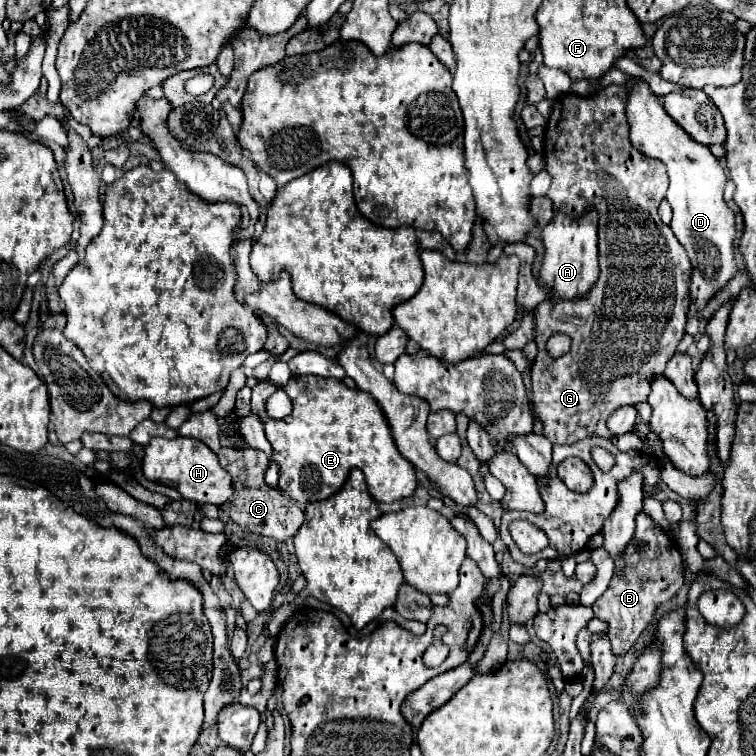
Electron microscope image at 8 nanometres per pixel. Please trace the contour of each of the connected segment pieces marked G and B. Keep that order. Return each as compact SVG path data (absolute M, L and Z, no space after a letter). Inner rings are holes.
M615 84L599 90L597 96L571 94L571 104L567 96L559 96L547 120L545 170L553 178L547 198L553 202L555 212L575 216L577 212L583 214L587 208L599 212L599 264L605 268L587 300L563 304L547 304L545 300L535 310L535 342L543 342L543 346L539 346L539 354L531 368L531 400L535 414L543 422L543 434L553 444L573 444L587 436L609 438L611 432L605 426L607 416L623 404L647 400L651 382L663 374L667 360L675 354L685 334L691 306L691 262L671 228L665 226L657 214L657 206L665 198L669 186L667 168L663 162L641 154L629 142L625 116L627 98L627 86ZM555 332L571 336L571 350L561 358L551 358L545 350L545 342Z
M639 512L635 536L627 546L627 552L623 552L623 556L625 556L625 568L619 572L619 576L613 576L605 594L597 598L597 602L593 604L595 614L599 614L601 620L609 624L609 640L615 656L627 654L627 650L635 644L639 634L653 620L655 608L671 600L679 592L685 576L677 544L645 512Z

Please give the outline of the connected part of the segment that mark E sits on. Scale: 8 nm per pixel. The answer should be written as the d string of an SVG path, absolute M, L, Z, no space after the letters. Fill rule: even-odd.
M291 376L283 390L293 402L293 414L283 420L273 420L265 412L265 400L275 388L271 382L261 380L253 388L251 412L263 422L265 436L273 446L273 460L279 464L277 488L281 492L299 504L327 500L345 484L349 472L359 468L377 502L395 502L413 496L417 488L415 468L395 450L383 412L379 412L379 404L375 404L367 392L347 388L337 378Z

